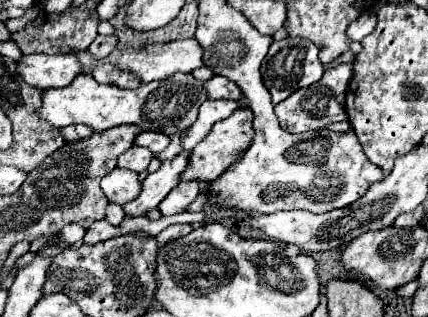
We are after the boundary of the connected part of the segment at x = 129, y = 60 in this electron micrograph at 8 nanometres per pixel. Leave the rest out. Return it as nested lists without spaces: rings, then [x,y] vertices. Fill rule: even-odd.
[[[191,38],[191,40],[167,42],[167,44],[163,44],[163,46],[145,46],[145,48],[141,48],[141,50],[117,50],[117,48],[115,48],[115,52],[109,54],[107,58],[103,58],[103,60],[95,60],[95,58],[89,54],[89,50],[85,50],[85,52],[73,52],[73,54],[75,54],[75,56],[79,58],[79,62],[87,68],[87,72],[93,72],[93,66],[97,66],[99,62],[117,62],[117,66],[125,66],[125,70],[137,74],[137,78],[141,78],[143,82],[165,80],[165,78],[169,78],[169,76],[173,76],[173,74],[177,74],[177,72],[189,74],[189,72],[193,72],[193,70],[197,70],[197,68],[205,66],[205,64],[203,64],[203,48],[201,48],[201,44],[199,44],[197,40],[193,40],[193,38]]]

